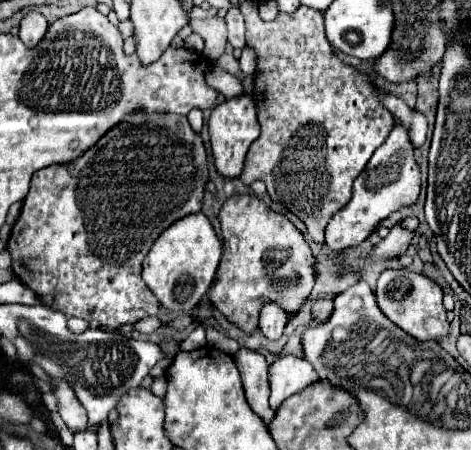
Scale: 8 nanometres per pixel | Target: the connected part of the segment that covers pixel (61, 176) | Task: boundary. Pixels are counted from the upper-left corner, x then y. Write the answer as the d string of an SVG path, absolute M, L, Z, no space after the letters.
M137 112L137 114L129 116L127 122L111 128L93 148L89 148L75 162L71 162L67 166L49 166L49 168L43 168L43 170L35 172L35 176L31 180L31 190L29 190L27 198L23 200L21 214L19 214L19 218L17 218L17 222L15 222L13 230L11 230L9 242L7 242L7 250L11 252L11 258L13 258L11 270L15 272L17 280L21 280L25 286L29 286L41 298L41 302L47 308L59 310L67 318L77 316L77 318L83 318L83 320L97 320L107 328L119 328L123 324L135 324L135 322L139 322L139 320L143 320L147 316L157 316L159 300L155 298L155 294L141 280L141 262L147 256L151 244L159 238L159 234L165 228L169 228L179 218L183 218L187 214L195 214L195 212L201 210L207 180L209 180L207 156L205 156L201 136L191 130L185 116L179 116L179 114L151 114L149 116L149 114Z

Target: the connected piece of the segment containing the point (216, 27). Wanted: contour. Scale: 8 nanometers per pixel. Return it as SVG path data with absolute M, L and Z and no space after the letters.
M211 16L205 20L191 20L189 22L193 32L201 34L205 40L205 50L203 54L215 62L227 46L227 26L225 26L225 18L221 16Z

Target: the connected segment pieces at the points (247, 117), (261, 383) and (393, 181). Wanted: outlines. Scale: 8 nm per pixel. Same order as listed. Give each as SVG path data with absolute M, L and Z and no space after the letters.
M239 96L223 102L223 110L213 110L209 118L209 136L211 136L211 150L213 150L213 160L215 168L225 176L225 178L239 178L245 156L249 146L259 138L259 122L255 116L255 104L251 104L251 96Z
M241 348L235 354L235 364L241 372L241 380L243 380L243 390L245 390L245 398L251 406L251 410L265 422L265 426L269 428L275 412L271 412L269 408L270 388L267 382L267 362L265 358L255 352L255 350L247 350Z
M395 122L383 146L375 150L365 170L355 180L351 202L331 218L325 230L325 244L331 250L341 252L345 248L359 246L385 218L389 218L391 212L417 202L421 192L421 170L415 162L413 150L407 128L401 122Z

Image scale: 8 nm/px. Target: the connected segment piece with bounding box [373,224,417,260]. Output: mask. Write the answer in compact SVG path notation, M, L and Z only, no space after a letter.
M395 224L389 232L387 238L383 238L377 248L373 250L373 260L379 258L395 258L395 256L403 256L407 252L407 246L411 244L413 236L417 232L415 230L407 230L401 224Z

